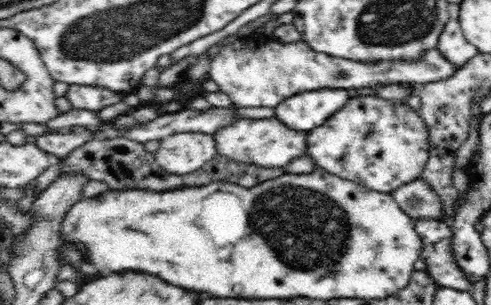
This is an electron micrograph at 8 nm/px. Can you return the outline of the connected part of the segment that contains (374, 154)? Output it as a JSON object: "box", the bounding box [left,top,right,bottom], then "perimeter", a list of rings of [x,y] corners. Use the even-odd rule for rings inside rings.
{"box":[305,95,430,193],"perimeter":[[[375,95],[350,98],[342,110],[335,112],[322,126],[308,132],[307,142],[305,155],[312,158],[317,168],[382,193],[393,192],[416,180],[427,165],[430,149],[430,135],[418,112],[404,102],[391,103]]]}

